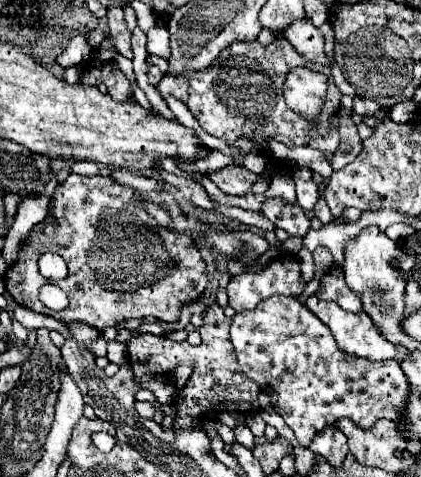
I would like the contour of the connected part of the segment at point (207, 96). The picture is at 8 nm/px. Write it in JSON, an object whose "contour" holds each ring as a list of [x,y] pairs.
{"contour":[[[273,39],[273,43],[269,43],[269,45],[261,45],[259,41],[235,41],[235,43],[231,43],[231,47],[227,47],[219,55],[219,59],[215,59],[215,63],[211,67],[207,67],[203,71],[189,71],[183,75],[163,75],[161,83],[157,85],[157,91],[161,97],[171,95],[171,97],[183,101],[189,107],[189,111],[193,113],[193,117],[199,121],[203,131],[225,139],[229,145],[233,145],[233,141],[239,135],[255,139],[259,143],[259,149],[265,149],[265,137],[273,137],[281,143],[285,143],[287,147],[307,145],[309,139],[317,137],[319,133],[323,133],[327,129],[331,115],[319,115],[319,125],[317,125],[317,123],[307,123],[307,119],[303,119],[301,115],[295,115],[295,111],[291,111],[291,107],[287,107],[287,103],[283,99],[283,83],[285,83],[287,73],[293,67],[311,69],[311,61],[303,59],[303,55],[295,53],[295,47],[291,47],[291,43],[287,43],[287,39]]]}

